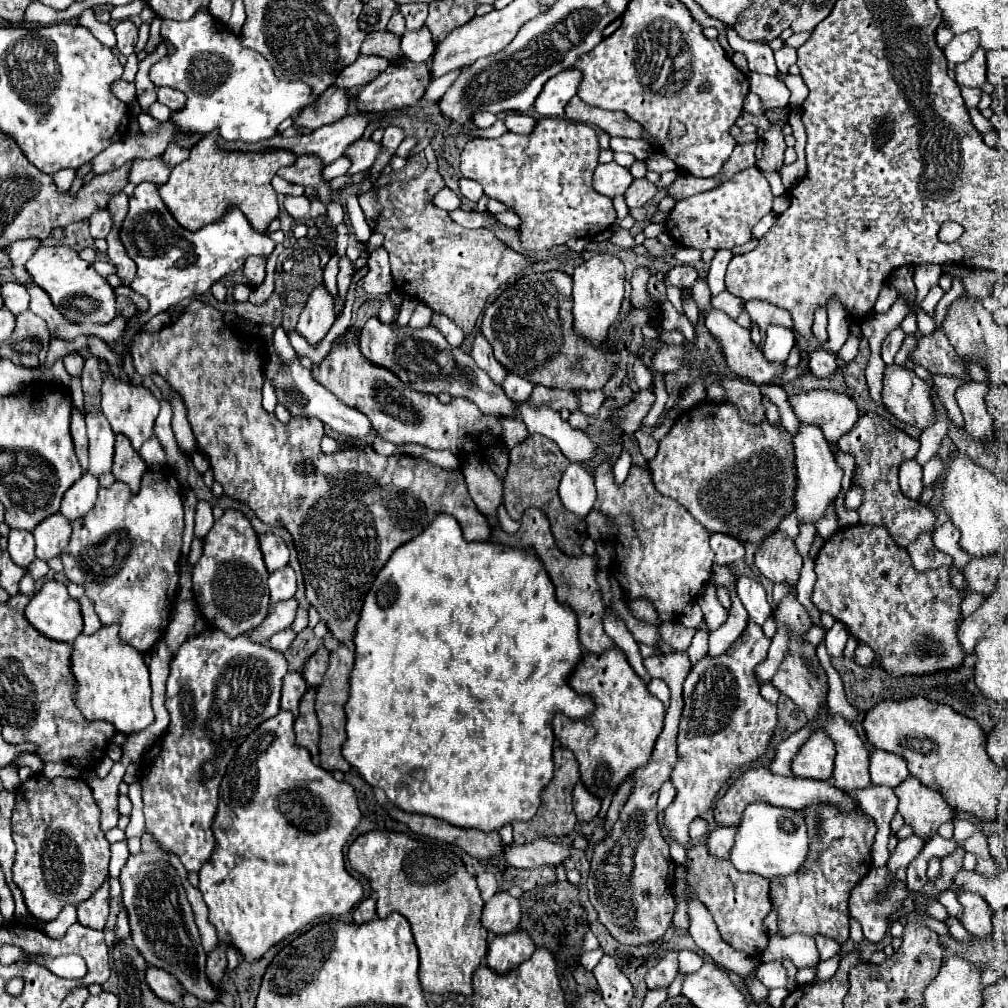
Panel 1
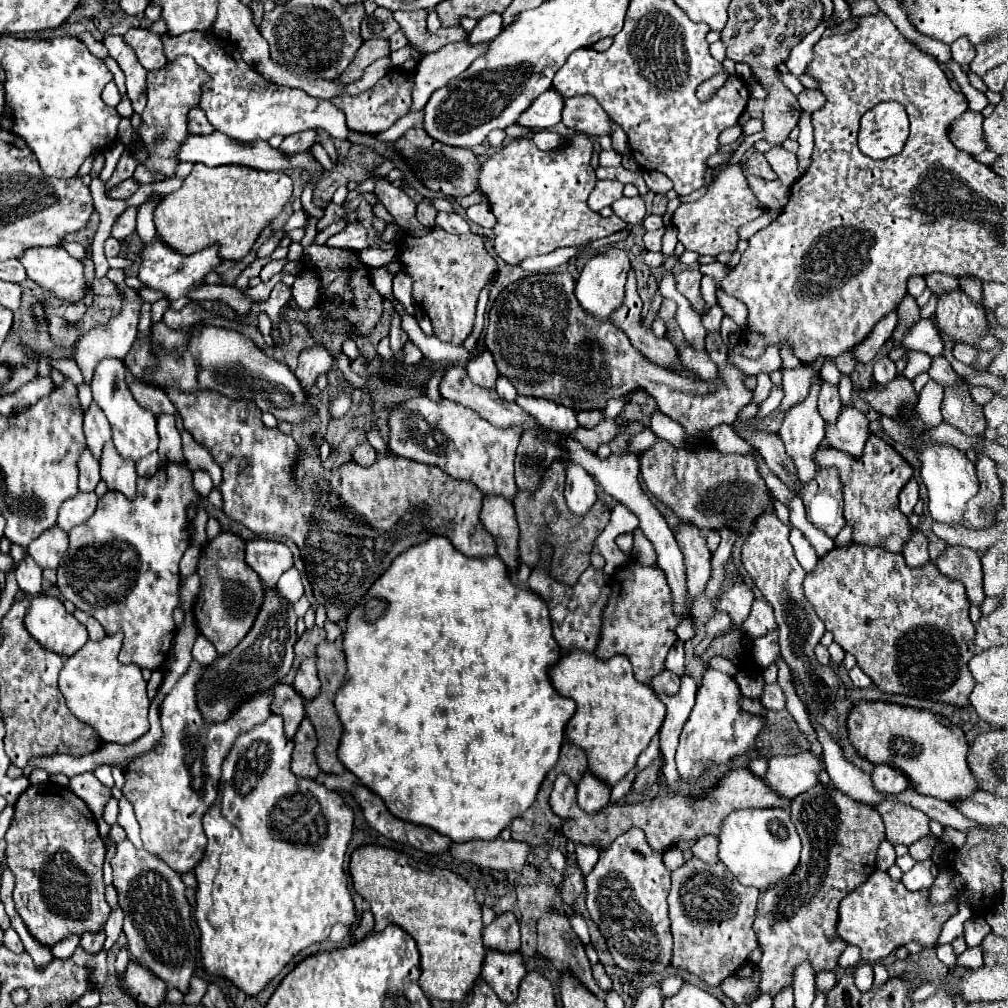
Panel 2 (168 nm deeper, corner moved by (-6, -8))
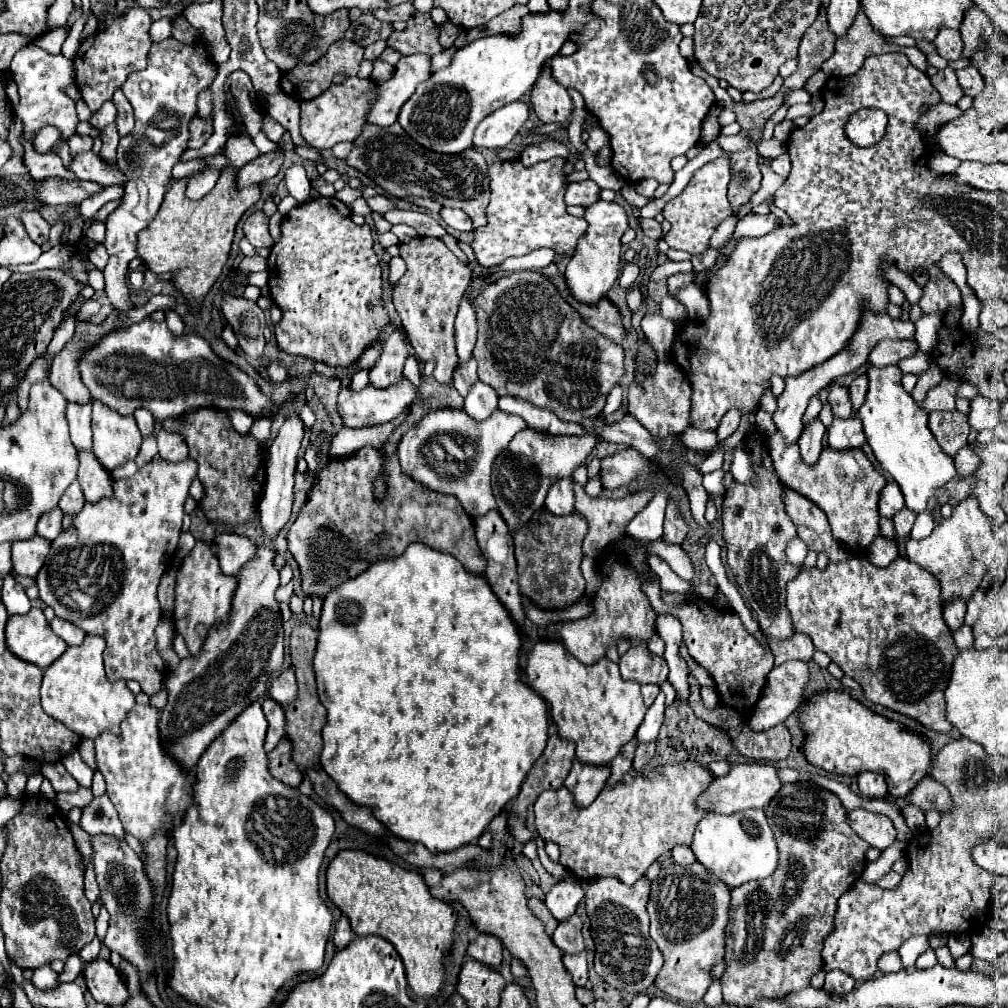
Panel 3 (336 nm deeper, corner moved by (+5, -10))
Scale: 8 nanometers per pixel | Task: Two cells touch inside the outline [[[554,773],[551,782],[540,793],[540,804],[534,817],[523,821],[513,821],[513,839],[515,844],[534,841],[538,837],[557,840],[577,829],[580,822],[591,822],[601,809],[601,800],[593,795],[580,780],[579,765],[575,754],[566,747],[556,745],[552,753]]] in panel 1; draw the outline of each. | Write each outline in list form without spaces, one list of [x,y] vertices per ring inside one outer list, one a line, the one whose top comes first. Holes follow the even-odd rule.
[[[556,745],[552,753],[554,773],[551,782],[540,793],[540,804],[534,817],[523,821],[513,821],[513,839],[515,844],[534,841],[538,837],[557,840],[561,835],[568,835],[577,829],[579,824],[572,806],[572,792],[577,782],[580,781],[579,765],[575,754],[566,747]]]
[[[581,780],[573,788],[572,806],[579,823],[595,819],[601,809],[601,802],[596,795],[587,790]]]

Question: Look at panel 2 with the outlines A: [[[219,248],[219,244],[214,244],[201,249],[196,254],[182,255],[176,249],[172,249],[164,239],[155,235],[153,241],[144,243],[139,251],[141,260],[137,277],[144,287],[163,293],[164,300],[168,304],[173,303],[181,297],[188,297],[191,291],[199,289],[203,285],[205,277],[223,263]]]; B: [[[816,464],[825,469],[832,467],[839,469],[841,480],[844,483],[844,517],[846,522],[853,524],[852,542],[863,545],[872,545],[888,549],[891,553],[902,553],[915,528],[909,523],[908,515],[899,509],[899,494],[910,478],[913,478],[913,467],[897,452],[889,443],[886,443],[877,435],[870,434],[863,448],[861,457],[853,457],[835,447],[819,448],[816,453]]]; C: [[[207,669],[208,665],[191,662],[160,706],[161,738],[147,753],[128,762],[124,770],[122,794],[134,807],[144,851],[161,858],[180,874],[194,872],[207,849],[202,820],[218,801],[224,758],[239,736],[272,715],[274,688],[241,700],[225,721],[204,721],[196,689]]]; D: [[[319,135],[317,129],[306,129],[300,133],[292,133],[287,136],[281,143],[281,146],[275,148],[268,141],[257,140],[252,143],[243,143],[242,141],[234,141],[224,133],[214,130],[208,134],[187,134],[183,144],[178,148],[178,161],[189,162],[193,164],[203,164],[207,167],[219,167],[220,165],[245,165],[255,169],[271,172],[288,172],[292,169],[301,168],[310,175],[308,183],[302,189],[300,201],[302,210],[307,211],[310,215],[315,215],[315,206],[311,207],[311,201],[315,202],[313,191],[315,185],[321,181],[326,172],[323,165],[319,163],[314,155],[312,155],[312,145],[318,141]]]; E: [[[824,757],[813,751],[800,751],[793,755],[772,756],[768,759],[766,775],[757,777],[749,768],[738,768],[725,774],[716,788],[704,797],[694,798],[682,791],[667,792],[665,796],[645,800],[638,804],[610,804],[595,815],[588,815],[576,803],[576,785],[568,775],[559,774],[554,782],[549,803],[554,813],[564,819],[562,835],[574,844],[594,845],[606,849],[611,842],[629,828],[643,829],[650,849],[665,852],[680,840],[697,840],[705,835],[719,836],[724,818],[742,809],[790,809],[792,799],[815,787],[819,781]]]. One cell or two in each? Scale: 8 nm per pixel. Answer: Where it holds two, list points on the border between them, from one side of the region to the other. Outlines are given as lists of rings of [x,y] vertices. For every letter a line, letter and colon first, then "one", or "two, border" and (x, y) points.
A: one
B: one
C: one
D: two, border (277, 148), (288, 153), (310, 150)
E: two, border (763, 778), (770, 788), (791, 800)

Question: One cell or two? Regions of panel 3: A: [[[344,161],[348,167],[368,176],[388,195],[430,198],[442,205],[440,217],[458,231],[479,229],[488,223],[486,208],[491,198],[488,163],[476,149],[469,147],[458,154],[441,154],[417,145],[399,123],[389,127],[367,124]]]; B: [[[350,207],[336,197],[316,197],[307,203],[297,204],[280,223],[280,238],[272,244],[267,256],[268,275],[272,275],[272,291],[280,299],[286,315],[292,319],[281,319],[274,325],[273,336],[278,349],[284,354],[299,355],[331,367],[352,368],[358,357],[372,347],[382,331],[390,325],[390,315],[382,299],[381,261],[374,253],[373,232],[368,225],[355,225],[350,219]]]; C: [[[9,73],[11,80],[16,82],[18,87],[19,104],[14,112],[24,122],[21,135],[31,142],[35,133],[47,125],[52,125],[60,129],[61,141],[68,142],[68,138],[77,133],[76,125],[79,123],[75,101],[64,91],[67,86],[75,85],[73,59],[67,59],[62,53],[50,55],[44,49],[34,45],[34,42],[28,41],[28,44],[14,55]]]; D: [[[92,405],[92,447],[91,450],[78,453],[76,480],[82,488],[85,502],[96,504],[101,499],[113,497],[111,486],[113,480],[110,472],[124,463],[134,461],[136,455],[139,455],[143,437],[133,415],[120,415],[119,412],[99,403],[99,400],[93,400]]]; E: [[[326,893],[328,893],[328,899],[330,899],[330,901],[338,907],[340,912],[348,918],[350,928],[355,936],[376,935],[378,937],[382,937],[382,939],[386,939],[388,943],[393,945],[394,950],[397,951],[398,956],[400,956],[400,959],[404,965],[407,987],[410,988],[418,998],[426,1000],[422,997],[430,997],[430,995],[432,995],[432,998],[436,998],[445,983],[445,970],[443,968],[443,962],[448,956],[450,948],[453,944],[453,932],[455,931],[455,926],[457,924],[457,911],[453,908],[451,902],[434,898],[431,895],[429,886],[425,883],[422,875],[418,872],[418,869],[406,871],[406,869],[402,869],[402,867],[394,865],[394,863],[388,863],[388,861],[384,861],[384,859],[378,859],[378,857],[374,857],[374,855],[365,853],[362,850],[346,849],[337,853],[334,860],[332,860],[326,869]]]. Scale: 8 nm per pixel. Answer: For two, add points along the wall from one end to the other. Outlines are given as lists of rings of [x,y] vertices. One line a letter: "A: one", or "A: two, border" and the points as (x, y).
A: two, border (442, 207), (447, 206), (460, 209), (471, 221), (473, 229)
B: one
C: one
D: two, border (91, 450), (95, 458), (109, 472)
E: one

